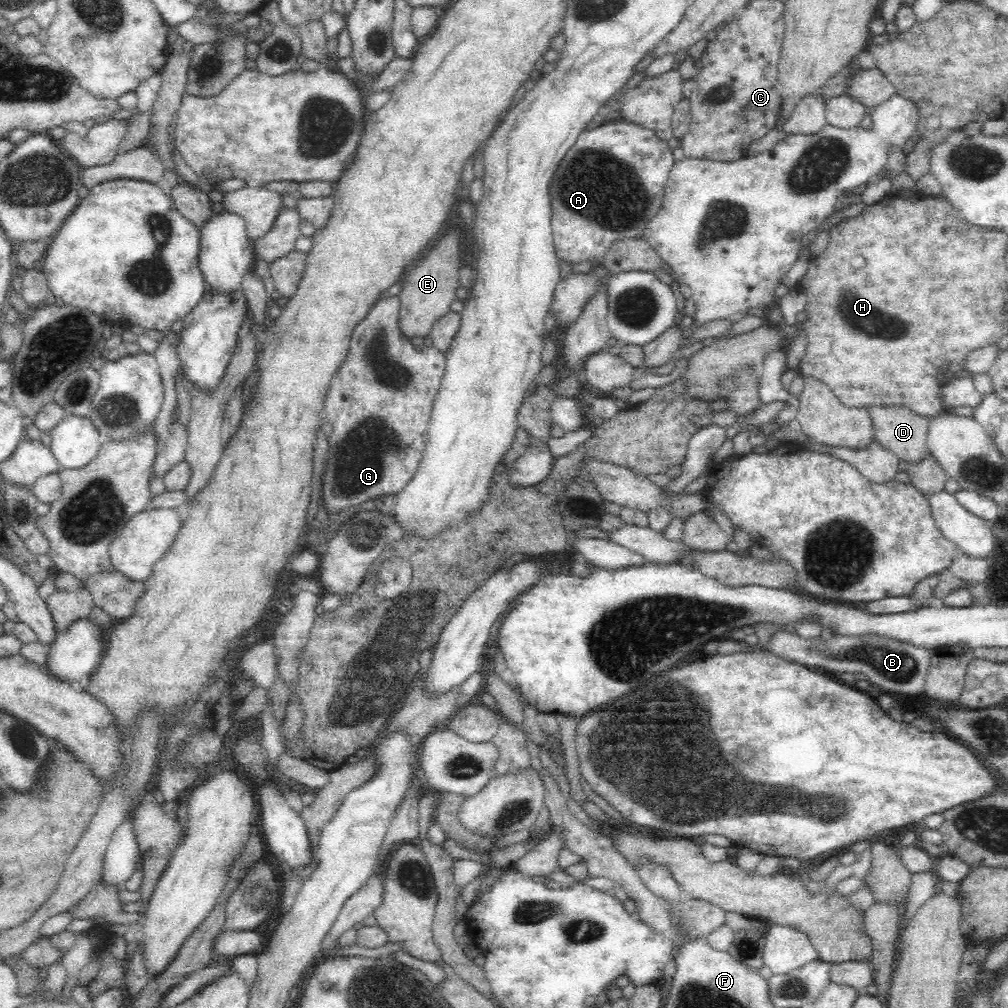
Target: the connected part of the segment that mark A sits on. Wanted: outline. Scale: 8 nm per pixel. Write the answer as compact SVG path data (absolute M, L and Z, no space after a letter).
M622 120L619 122L604 123L596 129L582 132L582 135L578 136L577 142L564 156L562 163L558 165L558 170L554 172L552 182L550 182L550 188L548 188L550 205L552 205L551 228L554 237L554 247L556 247L556 256L559 262L563 261L572 264L581 263L588 259L590 259L590 261L602 262L608 247L615 240L642 236L648 222L661 210L664 188L674 165L673 150L668 147L668 142L660 140L660 138L656 136L656 132L637 126L636 124Z

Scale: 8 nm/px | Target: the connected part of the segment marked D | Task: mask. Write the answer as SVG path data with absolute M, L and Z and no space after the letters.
M868 406L876 442L892 451L900 461L920 462L927 452L927 417L920 416L904 406Z

